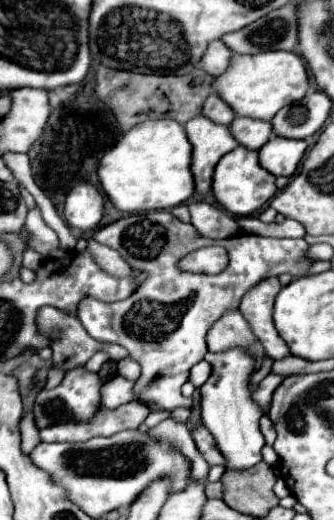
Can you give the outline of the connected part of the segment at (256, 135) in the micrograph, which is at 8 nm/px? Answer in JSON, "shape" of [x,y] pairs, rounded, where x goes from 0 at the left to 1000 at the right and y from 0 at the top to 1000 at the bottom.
{"shape":[[[707,225],[689,237],[689,248],[713,275],[743,287],[778,287],[814,263],[808,233],[766,233],[749,225]]]}

